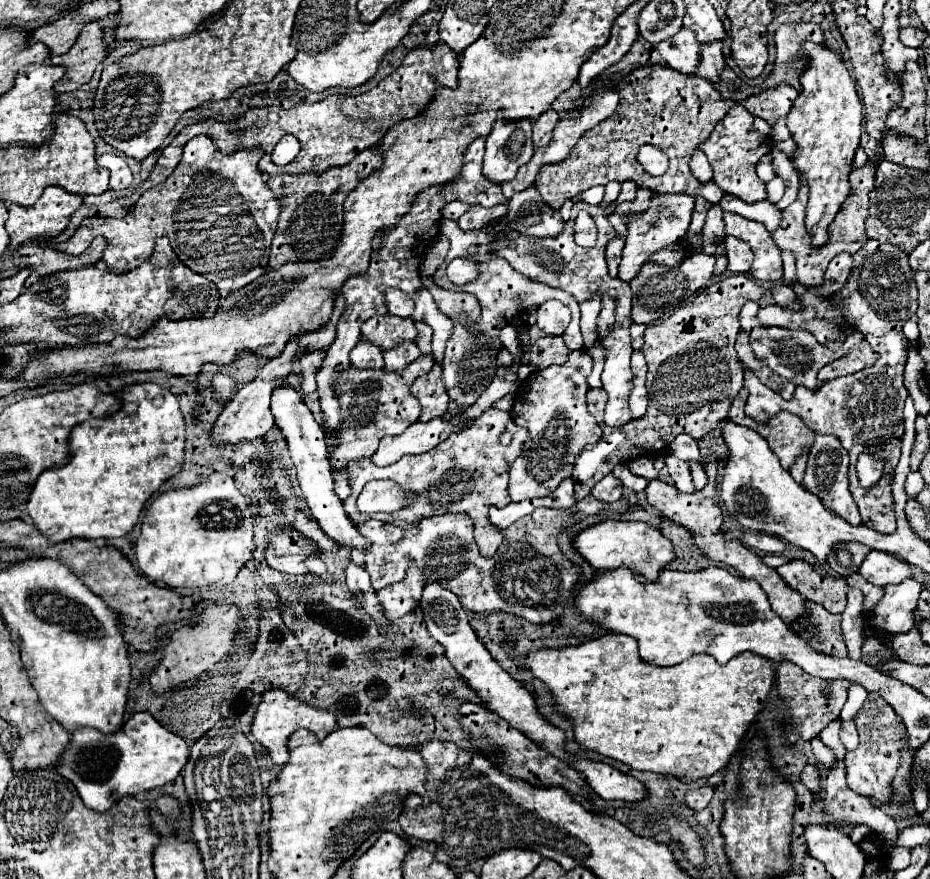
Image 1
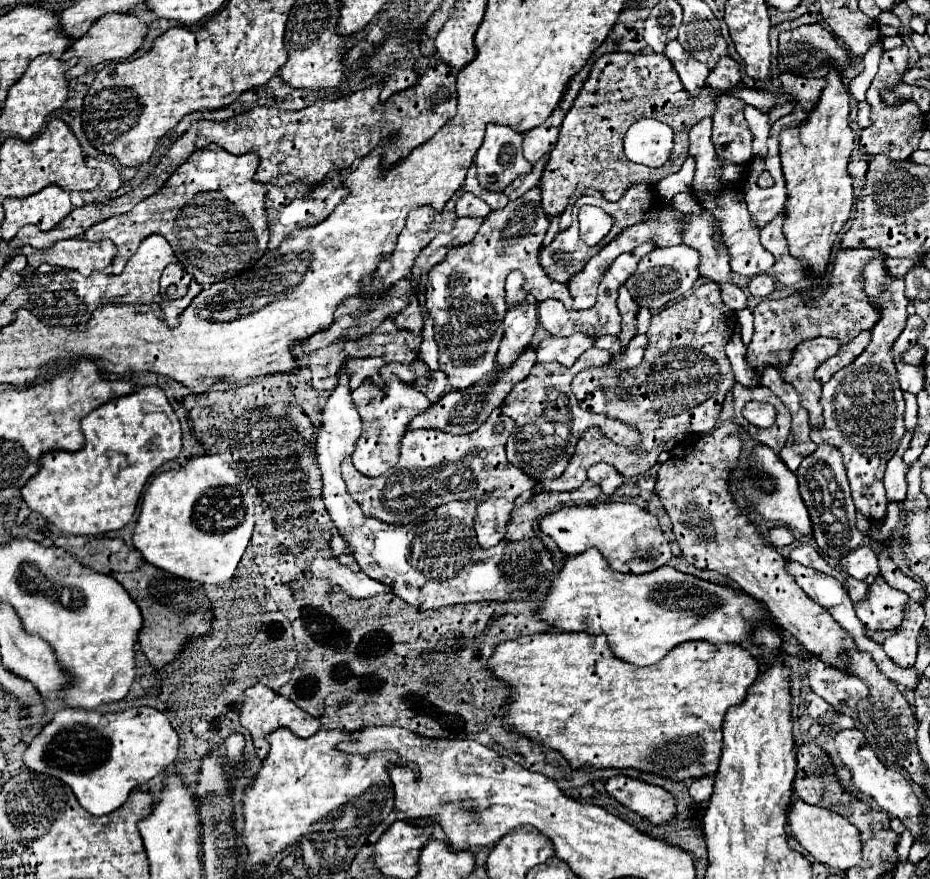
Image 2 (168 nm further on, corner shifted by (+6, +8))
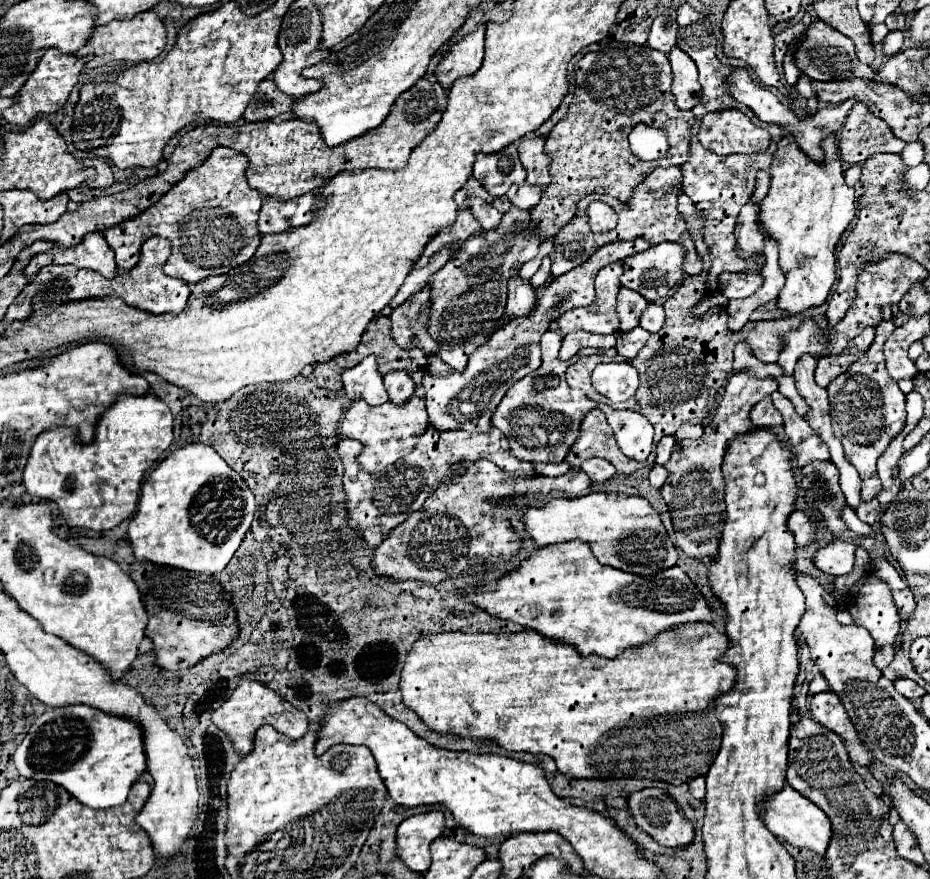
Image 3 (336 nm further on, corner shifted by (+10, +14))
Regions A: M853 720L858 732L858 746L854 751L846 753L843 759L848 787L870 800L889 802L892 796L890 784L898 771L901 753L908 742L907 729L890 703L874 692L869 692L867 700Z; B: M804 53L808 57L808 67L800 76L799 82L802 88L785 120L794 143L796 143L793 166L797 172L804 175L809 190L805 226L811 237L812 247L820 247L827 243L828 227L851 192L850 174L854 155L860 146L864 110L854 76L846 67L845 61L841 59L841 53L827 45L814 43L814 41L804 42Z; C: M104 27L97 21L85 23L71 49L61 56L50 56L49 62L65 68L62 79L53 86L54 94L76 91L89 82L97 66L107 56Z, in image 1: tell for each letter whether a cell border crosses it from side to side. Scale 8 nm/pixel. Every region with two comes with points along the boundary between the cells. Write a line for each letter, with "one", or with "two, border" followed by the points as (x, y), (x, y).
A: one
B: one
C: one

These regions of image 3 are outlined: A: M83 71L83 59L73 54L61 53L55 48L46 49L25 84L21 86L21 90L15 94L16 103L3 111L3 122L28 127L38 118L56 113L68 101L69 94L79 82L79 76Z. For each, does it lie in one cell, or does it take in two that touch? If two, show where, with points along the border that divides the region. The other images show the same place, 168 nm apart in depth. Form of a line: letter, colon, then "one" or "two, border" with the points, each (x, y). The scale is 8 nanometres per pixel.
A: one

